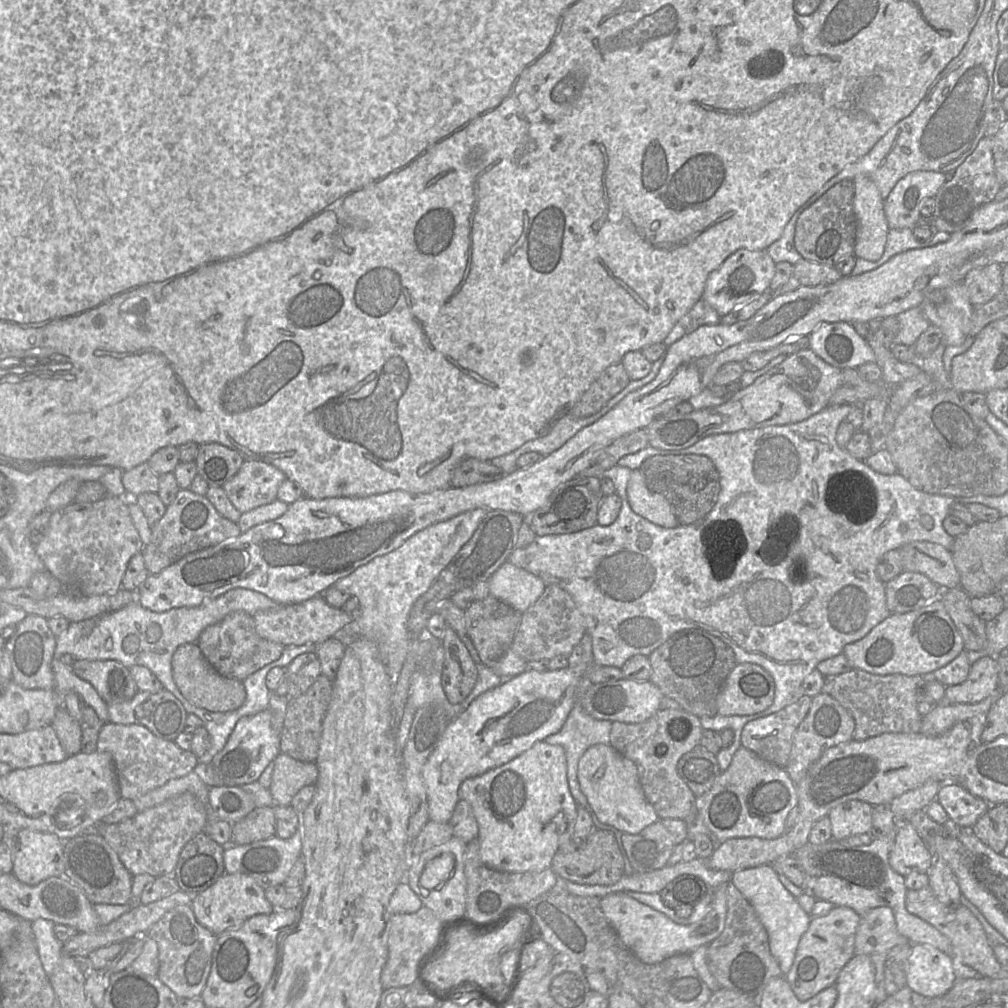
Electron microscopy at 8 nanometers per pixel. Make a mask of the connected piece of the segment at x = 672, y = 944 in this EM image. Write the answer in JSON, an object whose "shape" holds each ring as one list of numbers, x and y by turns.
{"shape":[[722,883,712,889,712,909,702,920,692,924,677,924,663,913,620,891,602,897,600,906,623,944,642,962,655,964,675,955,690,955,699,946,709,945,722,933,727,915,727,884]]}

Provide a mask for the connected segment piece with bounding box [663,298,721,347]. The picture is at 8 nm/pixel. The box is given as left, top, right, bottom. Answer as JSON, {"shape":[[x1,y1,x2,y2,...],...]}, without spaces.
{"shape":[[700,298,691,310,680,318,663,343,668,347,703,325,719,324,721,316,704,299]]}

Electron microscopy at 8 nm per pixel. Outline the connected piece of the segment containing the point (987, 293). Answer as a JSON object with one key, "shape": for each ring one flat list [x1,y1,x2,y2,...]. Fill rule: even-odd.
{"shape":[[1001,264,970,270,964,279,971,304,976,307,990,301,1003,287]]}

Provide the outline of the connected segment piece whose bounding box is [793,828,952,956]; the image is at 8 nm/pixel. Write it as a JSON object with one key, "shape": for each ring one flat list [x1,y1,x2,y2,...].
{"shape":[[897,828,887,835,873,838,868,845,843,845,836,840,822,844,807,842,793,853,805,871,804,889,819,900,826,900,835,906,846,906,861,917,876,907,889,907,895,917,898,932,913,944,936,948,952,956,949,939,935,927,909,913,906,909,905,877,895,872,889,864,889,854,896,838]]}

